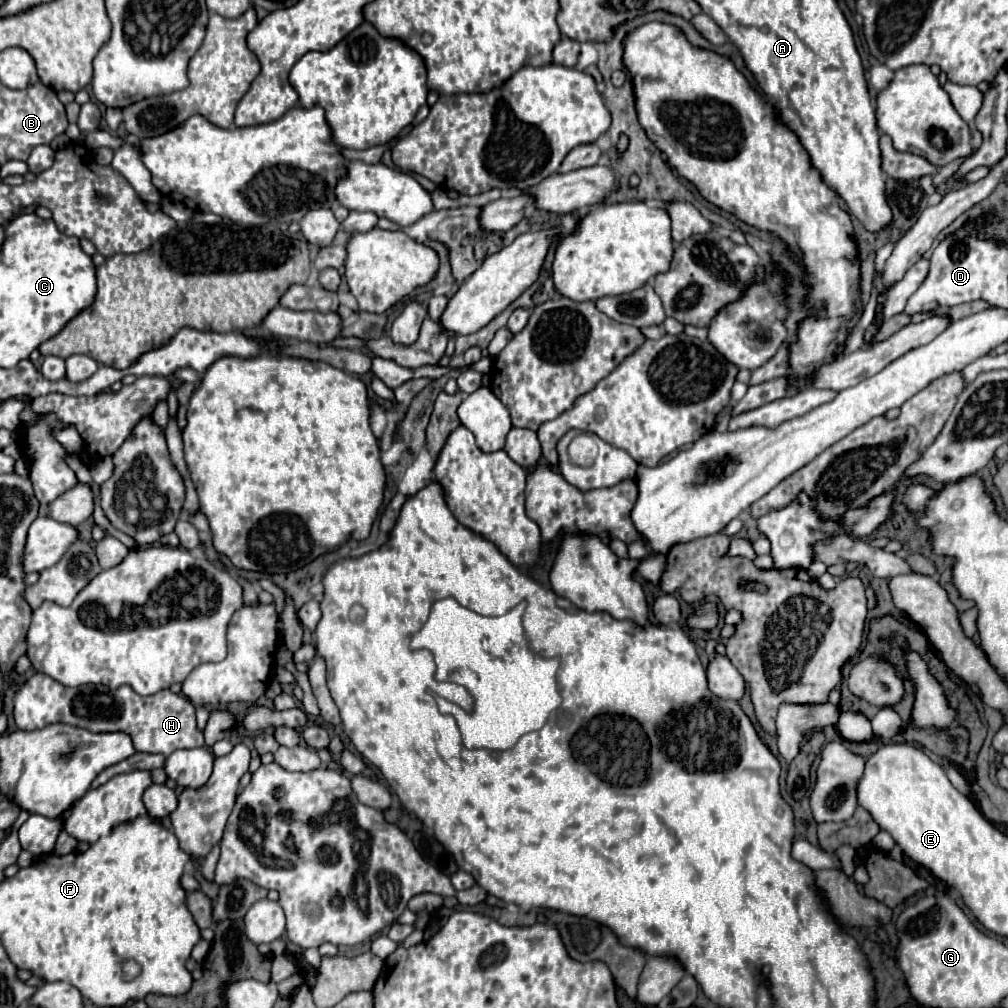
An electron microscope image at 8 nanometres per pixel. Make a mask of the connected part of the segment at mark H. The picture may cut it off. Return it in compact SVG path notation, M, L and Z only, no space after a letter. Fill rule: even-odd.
M35 674L15 694L15 724L21 730L37 730L55 722L87 728L91 732L123 730L133 736L137 752L149 754L161 752L169 756L179 748L203 746L203 734L195 726L195 706L183 694L161 690L153 696L139 696L129 686L109 690L107 686L95 684L67 688L45 674Z

